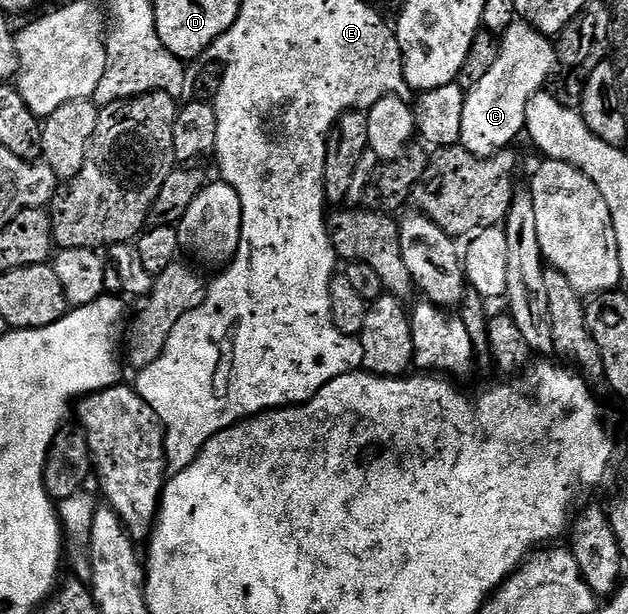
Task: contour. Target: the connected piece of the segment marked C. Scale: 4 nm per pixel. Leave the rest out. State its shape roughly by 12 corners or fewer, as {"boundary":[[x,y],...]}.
{"boundary":[[525,21],[466,92],[461,146],[493,157],[525,132],[556,66]]}

